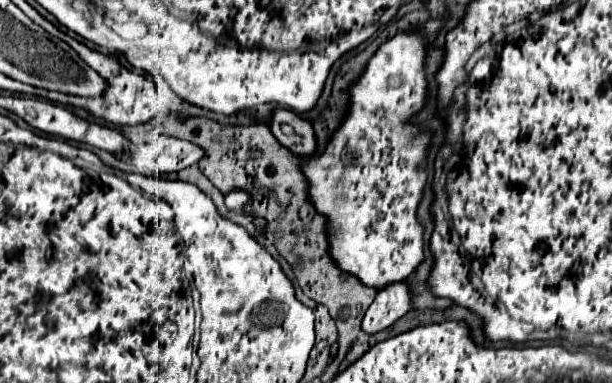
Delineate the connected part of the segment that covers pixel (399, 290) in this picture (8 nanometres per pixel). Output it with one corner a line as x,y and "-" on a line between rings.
406,282
390,284
378,292
378,296
368,308
362,322
362,330
368,334
386,330
411,309
409,284

